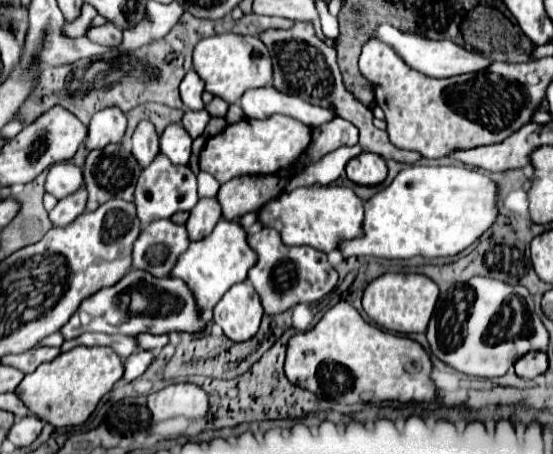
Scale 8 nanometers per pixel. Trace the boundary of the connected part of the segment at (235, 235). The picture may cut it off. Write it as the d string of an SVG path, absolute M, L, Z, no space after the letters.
M221 219L213 233L201 241L189 245L189 249L179 257L177 267L173 267L171 277L183 279L195 293L201 311L211 311L217 301L239 281L247 279L247 271L257 263L257 253L251 251L247 243L247 233L237 221Z

